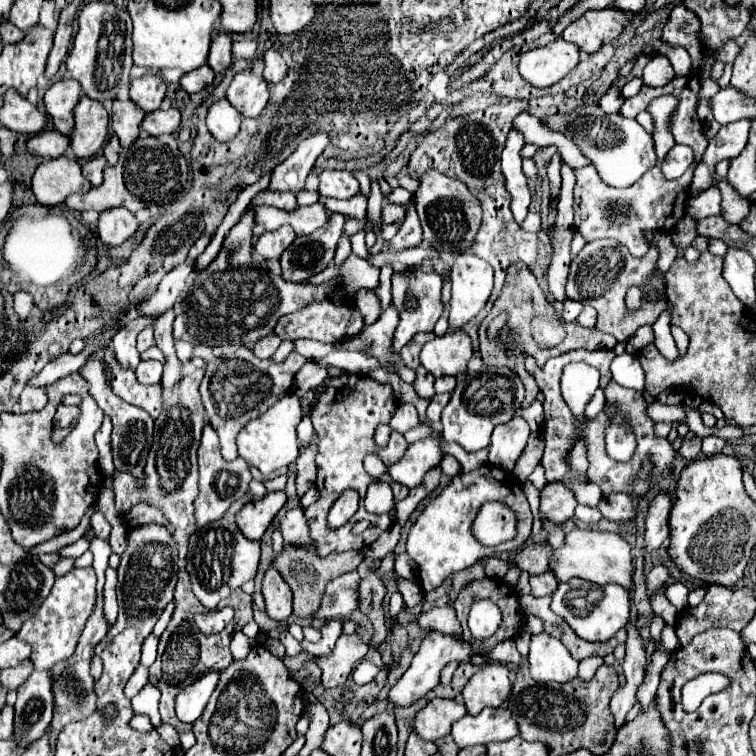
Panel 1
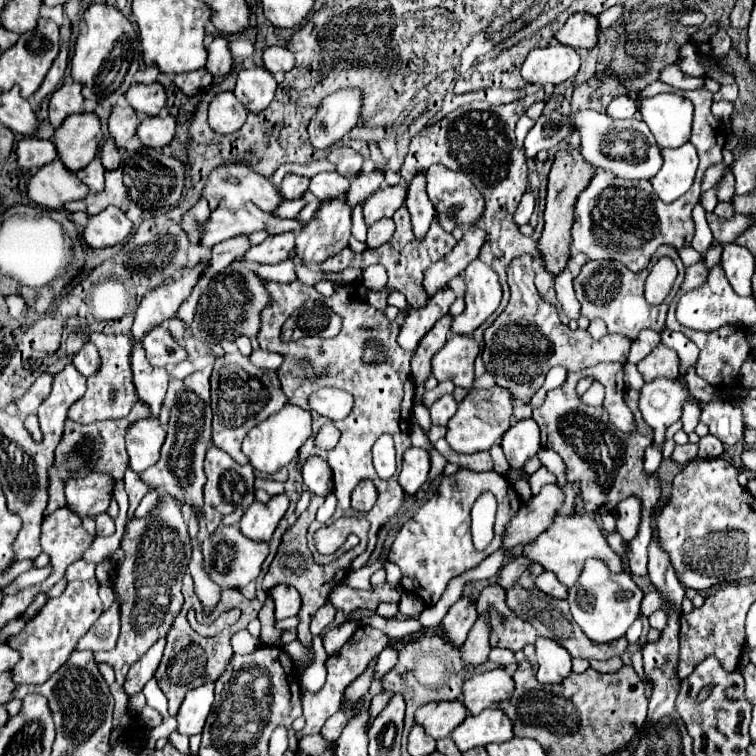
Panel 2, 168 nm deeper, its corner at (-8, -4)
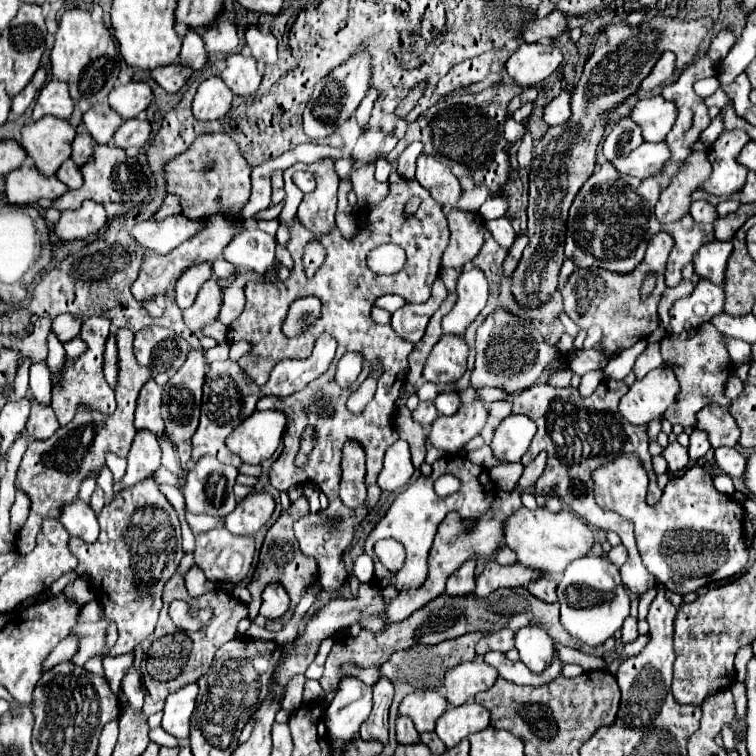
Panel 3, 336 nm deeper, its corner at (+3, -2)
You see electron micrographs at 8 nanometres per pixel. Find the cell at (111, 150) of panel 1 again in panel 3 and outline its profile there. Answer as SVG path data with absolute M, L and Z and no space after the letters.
M76 134L74 142L72 142L72 158L78 166L82 166L84 162L88 162L92 158L92 148L94 148L94 142L92 142L92 136L90 134Z

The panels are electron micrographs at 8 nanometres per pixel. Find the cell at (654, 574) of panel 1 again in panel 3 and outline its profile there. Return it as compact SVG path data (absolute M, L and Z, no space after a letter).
M628 616L624 626L622 626L622 644L630 644L632 640L636 640L638 632L636 632L636 618Z

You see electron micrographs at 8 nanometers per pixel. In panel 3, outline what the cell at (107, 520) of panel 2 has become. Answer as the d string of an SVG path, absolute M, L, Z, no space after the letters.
M80 498L62 506L58 520L70 532L70 536L78 536L78 538L82 538L84 542L90 542L90 544L96 542L96 538L98 538L96 514L90 508L90 504L82 502Z

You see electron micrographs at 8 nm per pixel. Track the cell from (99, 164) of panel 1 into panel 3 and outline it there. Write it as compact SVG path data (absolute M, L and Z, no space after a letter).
M66 160L58 172L56 172L56 178L60 182L64 182L68 188L80 188L82 186L82 174L78 170L78 166L72 162L72 160Z

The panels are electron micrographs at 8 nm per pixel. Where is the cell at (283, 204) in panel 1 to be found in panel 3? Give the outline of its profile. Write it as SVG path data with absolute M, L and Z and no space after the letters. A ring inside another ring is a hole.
M224 132L200 134L186 152L166 162L164 180L166 192L178 196L182 214L188 218L204 218L216 210L242 210L250 198L250 166L236 142ZM204 162L216 162L216 166L204 172Z

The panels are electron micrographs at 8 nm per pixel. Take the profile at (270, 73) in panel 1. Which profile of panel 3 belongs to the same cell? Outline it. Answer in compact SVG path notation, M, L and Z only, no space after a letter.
M250 24L246 28L246 44L252 50L252 56L260 64L274 64L276 62L276 38L268 32L262 32L258 24Z

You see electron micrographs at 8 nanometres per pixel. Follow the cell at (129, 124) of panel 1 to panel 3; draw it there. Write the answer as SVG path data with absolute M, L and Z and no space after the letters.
M94 104L88 112L82 116L84 126L96 140L96 144L108 144L116 132L116 128L122 124L122 118L106 104Z

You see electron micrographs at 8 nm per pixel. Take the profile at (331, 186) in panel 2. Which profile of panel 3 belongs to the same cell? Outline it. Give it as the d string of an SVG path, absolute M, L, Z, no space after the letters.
M294 172L292 180L294 180L294 184L296 184L304 194L308 194L308 192L312 192L312 190L316 188L316 182L314 182L314 178L312 178L312 172Z

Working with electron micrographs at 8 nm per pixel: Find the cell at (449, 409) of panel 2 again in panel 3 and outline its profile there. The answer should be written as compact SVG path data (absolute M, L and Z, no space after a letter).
M432 400L420 402L418 408L412 412L412 420L418 422L418 424L422 424L424 428L428 428L436 418L438 418L438 410L436 410L436 406L434 406Z

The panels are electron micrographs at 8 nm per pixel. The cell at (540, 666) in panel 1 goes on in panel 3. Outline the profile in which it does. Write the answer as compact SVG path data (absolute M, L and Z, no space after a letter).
M530 624L514 632L514 646L520 654L520 660L532 670L538 672L548 666L554 656L554 642L544 628Z

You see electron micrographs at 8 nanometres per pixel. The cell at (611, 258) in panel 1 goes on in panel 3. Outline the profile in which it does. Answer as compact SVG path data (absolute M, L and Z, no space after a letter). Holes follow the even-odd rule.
M658 232L646 250L644 260L636 266L634 272L630 274L616 274L610 270L580 270L576 268L572 276L568 278L566 286L562 288L564 296L564 312L574 320L576 326L580 328L590 328L592 324L602 328L602 346L608 358L618 356L622 350L632 346L634 342L650 336L658 326L658 303L662 297L666 284L664 284L664 270L666 270L666 260L670 250L674 248L674 238L668 232ZM646 274L656 276L656 288L652 294L642 302L640 288L646 278Z

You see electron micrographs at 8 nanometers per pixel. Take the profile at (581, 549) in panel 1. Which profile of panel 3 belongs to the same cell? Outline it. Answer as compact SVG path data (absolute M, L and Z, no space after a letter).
M522 506L510 518L504 520L502 528L504 528L504 544L518 554L518 560L524 562L526 566L540 568L548 574L562 574L568 562L586 556L594 544L590 526L568 510L554 514L546 508L528 510Z

